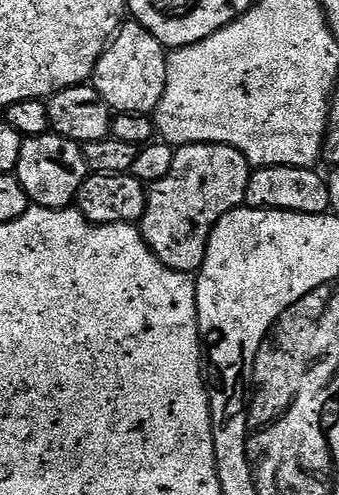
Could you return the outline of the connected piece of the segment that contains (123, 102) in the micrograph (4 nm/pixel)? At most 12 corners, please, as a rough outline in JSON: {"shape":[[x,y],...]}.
{"shape":[[124,21],[97,60],[112,111],[154,115],[168,51]]}

